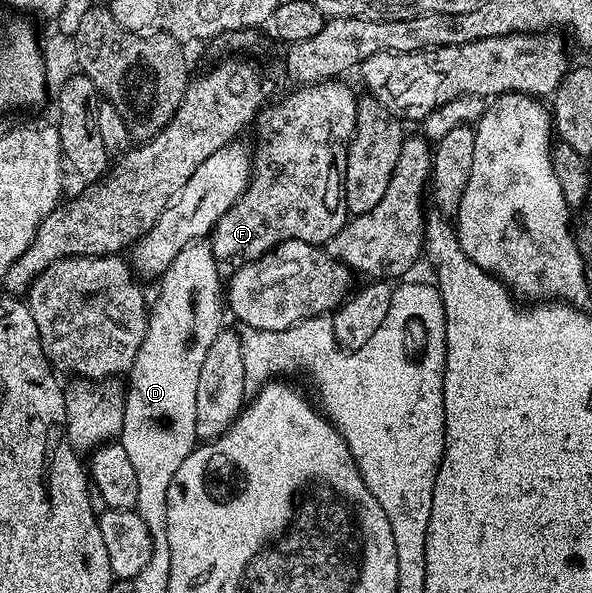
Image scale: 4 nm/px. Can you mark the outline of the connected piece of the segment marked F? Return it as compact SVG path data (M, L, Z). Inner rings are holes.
M342 79L323 80L319 84L305 84L296 87L295 92L283 96L279 101L268 103L257 116L259 132L263 141L253 148L253 167L251 181L247 188L221 214L212 230L209 243L213 258L220 269L234 270L242 264L261 258L266 252L271 252L281 242L300 240L310 244L326 245L349 219L347 203L343 197L345 182L345 166L347 151L357 126L357 110L359 100L355 92Z

